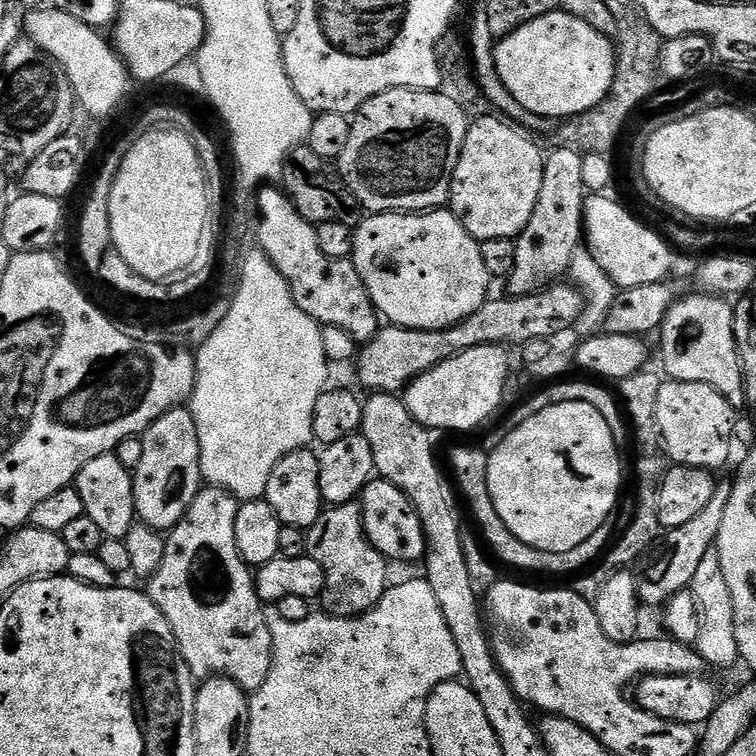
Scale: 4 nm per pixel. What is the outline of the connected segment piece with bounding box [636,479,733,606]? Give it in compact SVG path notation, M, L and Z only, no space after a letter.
M721 479L716 485L710 502L696 517L682 526L667 529L666 535L659 541L658 547L655 549L657 560L644 573L642 571L639 573L636 585L641 605L659 604L659 606L664 606L672 596L685 591L691 585L702 558L715 545L718 530L722 530L722 518L726 514L726 506L730 503L732 485L731 479Z

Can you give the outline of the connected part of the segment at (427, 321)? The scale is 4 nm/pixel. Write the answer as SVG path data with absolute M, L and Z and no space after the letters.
M451 210L377 212L365 215L354 231L352 265L358 270L377 313L389 325L414 330L442 330L462 322L489 299L490 277L482 263L480 241L465 230Z

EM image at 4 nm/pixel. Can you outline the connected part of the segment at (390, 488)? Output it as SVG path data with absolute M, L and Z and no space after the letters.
M374 478L368 483L358 497L362 526L369 542L389 562L396 560L400 564L412 564L423 561L426 542L424 541L424 527L406 494L394 486L394 482Z

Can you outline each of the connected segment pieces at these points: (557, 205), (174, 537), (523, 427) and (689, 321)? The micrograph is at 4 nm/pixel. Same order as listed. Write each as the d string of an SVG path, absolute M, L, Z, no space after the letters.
M553 147L544 158L542 190L534 202L534 214L520 235L515 237L514 270L506 281L507 295L531 296L557 283L567 273L584 239L584 201L586 189L582 182L582 155L574 150Z
M201 487L200 493L194 498L194 502L190 502L186 514L176 523L176 527L167 533L166 558L162 558L162 566L158 566L158 574L154 574L151 580L147 581L146 595L148 599L154 602L154 606L158 606L158 610L166 618L166 622L176 639L176 644L180 648L182 658L197 681L203 682L210 676L225 676L238 682L240 688L251 694L260 689L262 682L266 682L266 674L270 674L272 635L270 634L265 605L262 603L260 595L256 593L253 569L244 561L242 554L238 554L238 546L234 542L234 518L238 518L239 509L240 504L236 497L230 495L225 488Z
M586 402L546 406L546 410L523 419L496 449L491 449L488 457L488 485L494 510L498 510L498 518L522 542L547 552L574 550L574 546L582 546L598 526L605 524L616 508L620 483L624 480L620 469L622 449L614 442L606 418Z
M696 290L693 296L681 295L675 304L672 304L658 329L660 336L660 360L664 363L662 372L668 380L678 382L698 382L718 390L730 406L740 410L745 407L744 398L744 371L740 365L740 351L736 345L734 334L734 308L727 299L703 290Z

